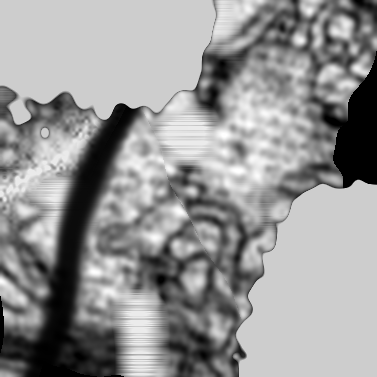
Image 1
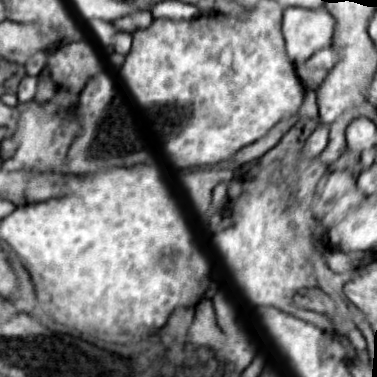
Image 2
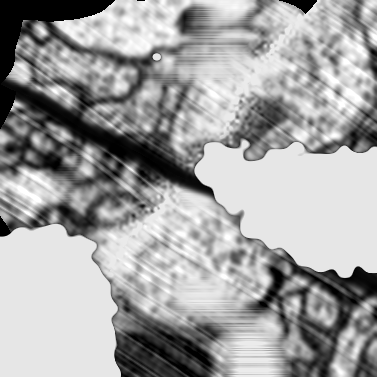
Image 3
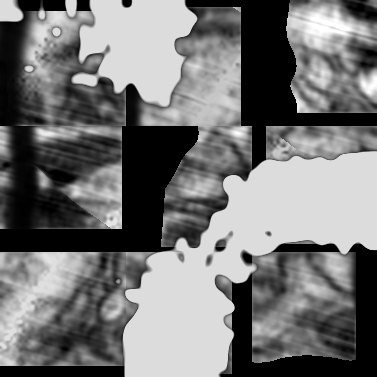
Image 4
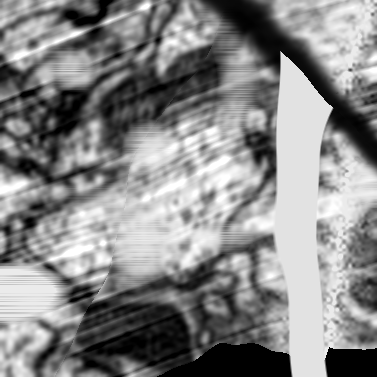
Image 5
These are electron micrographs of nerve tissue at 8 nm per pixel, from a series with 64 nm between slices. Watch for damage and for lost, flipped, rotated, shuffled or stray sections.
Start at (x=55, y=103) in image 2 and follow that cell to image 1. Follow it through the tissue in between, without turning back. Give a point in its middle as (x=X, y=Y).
(x=70, y=115)

